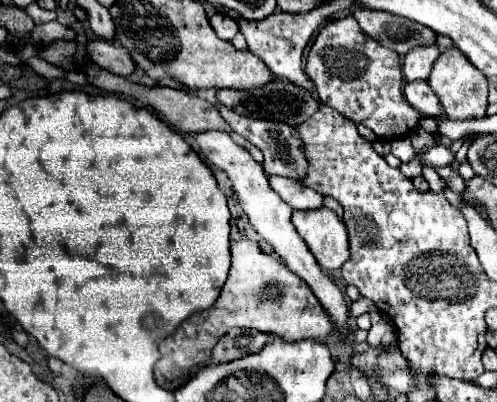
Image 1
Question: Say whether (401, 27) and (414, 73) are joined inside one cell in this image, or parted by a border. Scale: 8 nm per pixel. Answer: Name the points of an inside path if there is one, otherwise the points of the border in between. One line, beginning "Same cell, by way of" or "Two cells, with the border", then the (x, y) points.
Two cells, with the border (402, 58), (405, 57), (405, 55), (408, 54), (410, 50), (416, 49), (417, 47), (436, 45)

